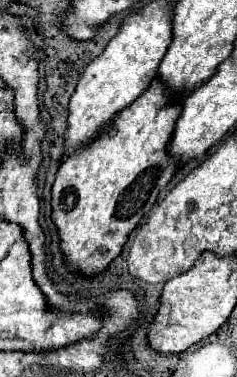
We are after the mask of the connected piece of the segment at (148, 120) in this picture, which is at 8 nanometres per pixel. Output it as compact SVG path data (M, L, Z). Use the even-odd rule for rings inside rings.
M153 80L149 92L143 92L121 116L113 128L101 132L101 140L77 156L69 156L51 186L51 220L57 226L59 250L73 272L95 276L121 254L131 230L151 210L161 188L173 178L177 160L167 154L177 110L169 92L159 80Z

